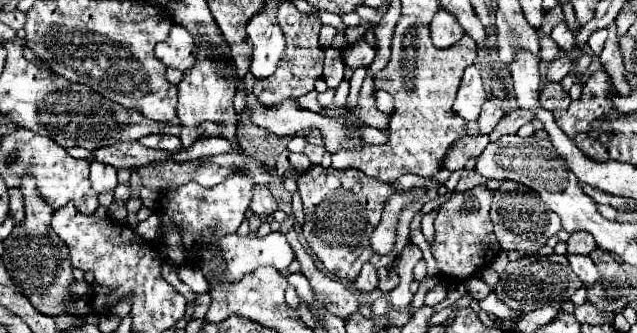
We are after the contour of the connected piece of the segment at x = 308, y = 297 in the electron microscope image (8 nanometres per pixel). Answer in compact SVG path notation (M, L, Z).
M288 274L288 276L286 276L286 280L288 280L288 284L296 288L298 296L300 296L306 304L310 304L310 302L312 302L312 288L310 288L310 284L308 284L306 276L302 276L302 274Z

